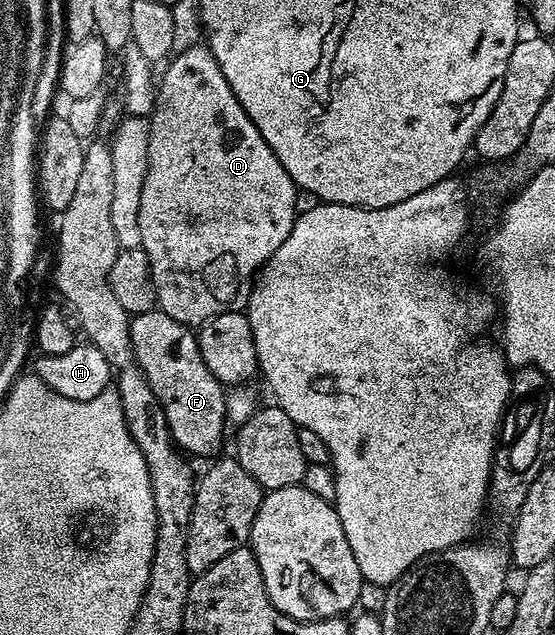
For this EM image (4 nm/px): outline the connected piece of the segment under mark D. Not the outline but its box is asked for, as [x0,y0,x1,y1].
[139,43,297,327]

